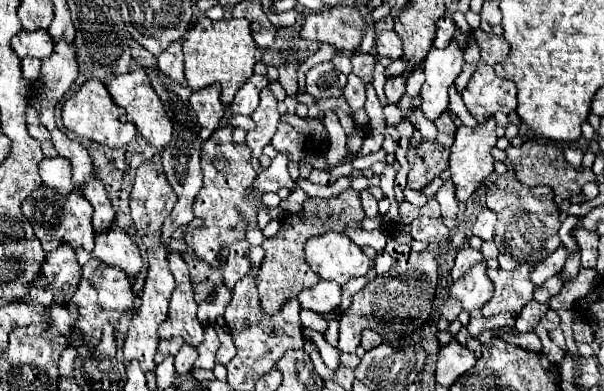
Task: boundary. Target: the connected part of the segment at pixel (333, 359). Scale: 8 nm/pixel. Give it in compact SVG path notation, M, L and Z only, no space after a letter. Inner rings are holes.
M303 326L302 333L304 337L310 337L310 339L315 341L315 345L317 345L317 349L319 349L319 353L321 353L321 359L323 359L323 363L325 363L327 367L331 367L331 369L337 369L337 367L339 367L339 349L337 349L337 347L331 347L321 333L315 333L315 331L310 328Z

